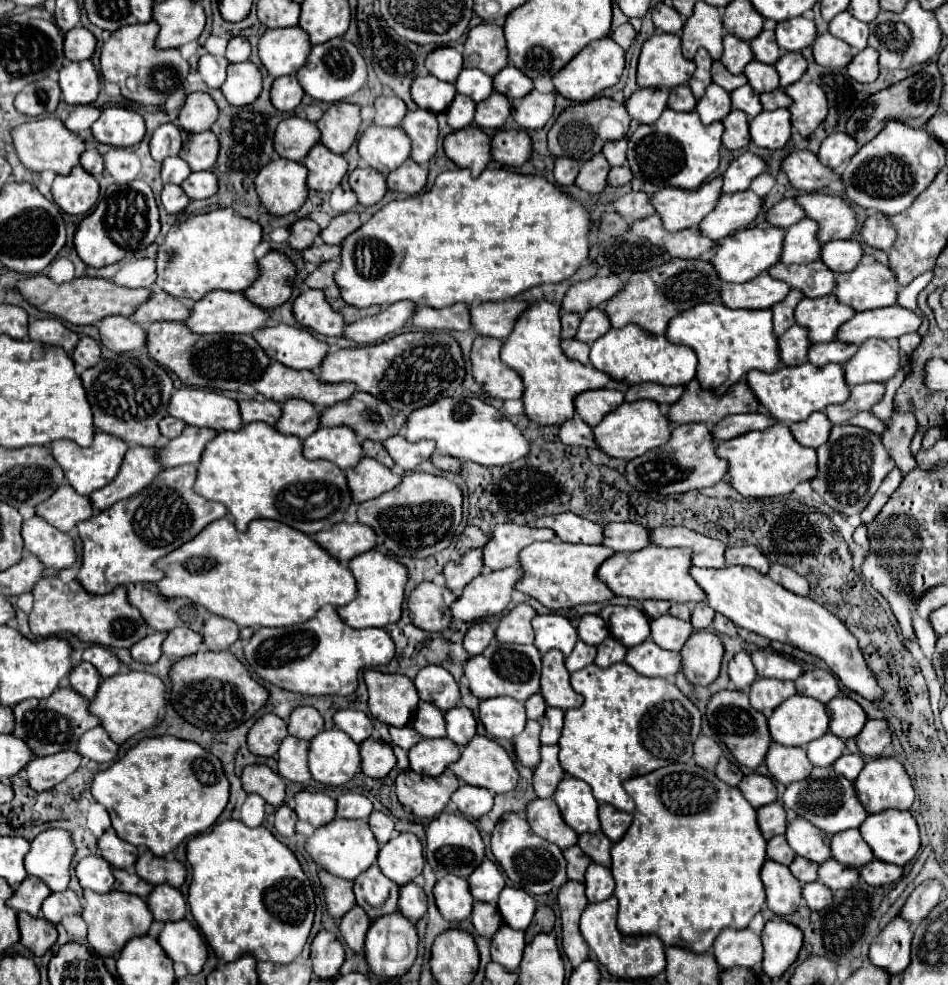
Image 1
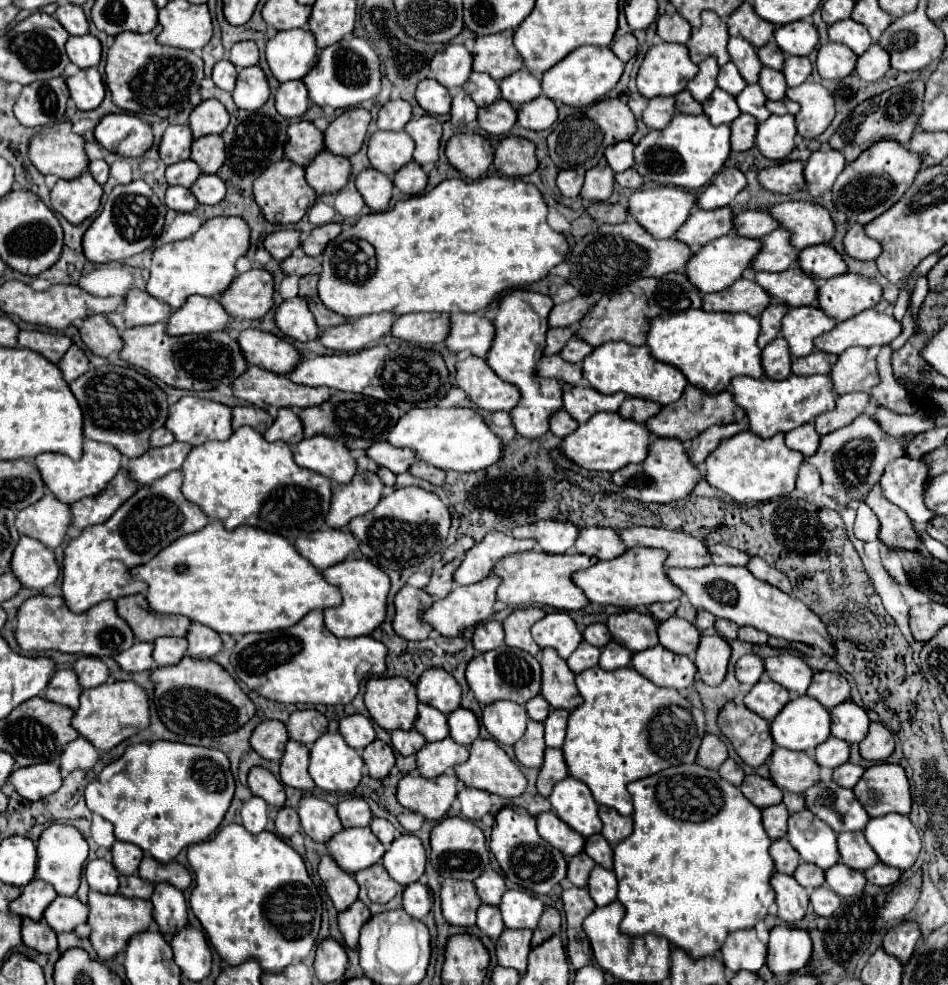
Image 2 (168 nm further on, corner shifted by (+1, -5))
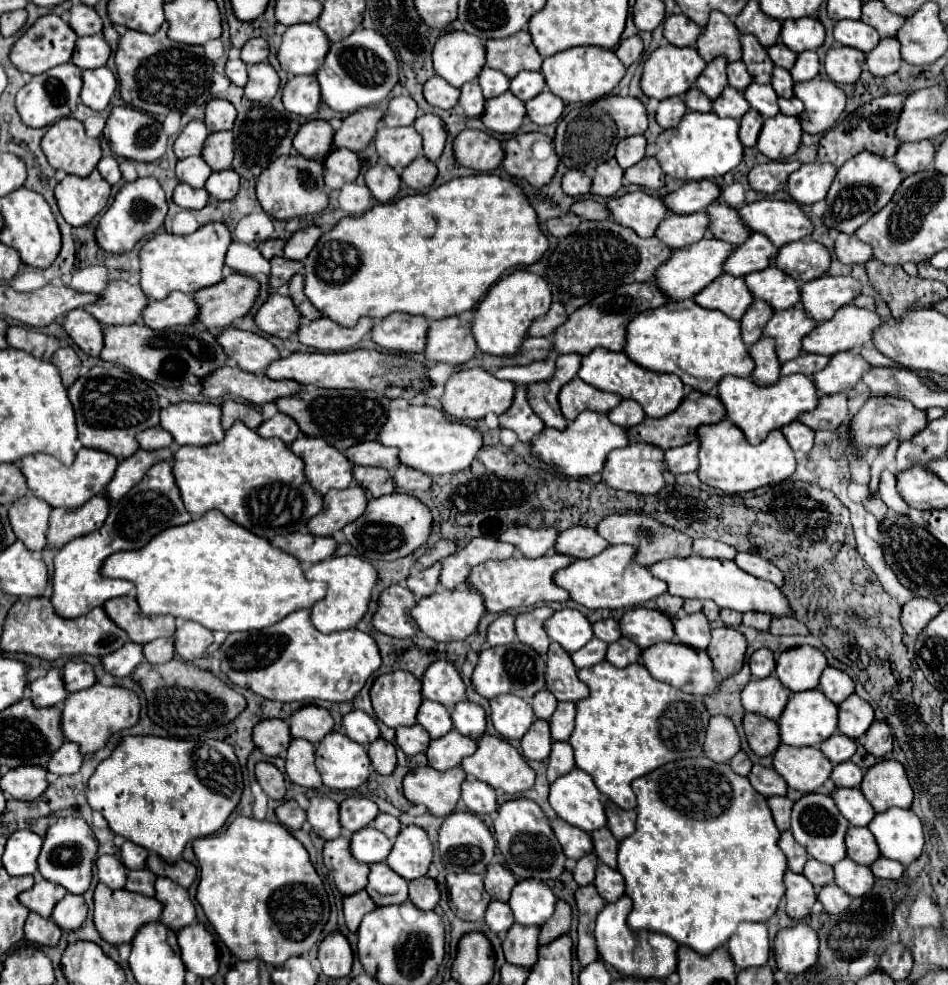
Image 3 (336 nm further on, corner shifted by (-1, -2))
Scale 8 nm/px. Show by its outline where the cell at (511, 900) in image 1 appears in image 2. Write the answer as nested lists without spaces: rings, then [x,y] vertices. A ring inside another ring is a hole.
[[[506,890],[500,902],[500,912],[506,928],[530,928],[534,930],[544,904],[530,892],[522,890]]]

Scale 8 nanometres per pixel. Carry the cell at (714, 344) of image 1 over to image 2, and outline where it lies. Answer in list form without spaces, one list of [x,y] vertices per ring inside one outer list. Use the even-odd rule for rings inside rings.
[[[688,309],[676,314],[663,314],[650,322],[648,348],[660,362],[678,366],[688,382],[706,394],[718,394],[730,386],[734,376],[762,378],[762,350],[756,344],[760,320],[746,314],[706,312]]]

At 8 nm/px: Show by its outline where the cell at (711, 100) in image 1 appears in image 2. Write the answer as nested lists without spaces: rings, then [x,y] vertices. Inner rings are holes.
[[[716,88],[702,106],[704,106],[704,114],[708,116],[710,124],[714,124],[714,126],[730,124],[740,114],[740,108],[738,108],[734,96],[730,96],[728,92],[724,92],[720,88]]]

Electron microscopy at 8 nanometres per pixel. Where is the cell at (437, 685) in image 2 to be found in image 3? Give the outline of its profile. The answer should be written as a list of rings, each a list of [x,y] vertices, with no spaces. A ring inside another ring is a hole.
[[[436,661],[422,675],[422,695],[452,711],[456,703],[466,701],[466,685],[452,663]]]

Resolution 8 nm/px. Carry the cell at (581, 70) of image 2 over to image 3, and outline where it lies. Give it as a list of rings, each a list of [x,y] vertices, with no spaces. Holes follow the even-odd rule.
[[[572,47],[544,59],[542,65],[548,89],[564,101],[594,101],[608,95],[624,77],[626,67],[612,49],[604,47]]]

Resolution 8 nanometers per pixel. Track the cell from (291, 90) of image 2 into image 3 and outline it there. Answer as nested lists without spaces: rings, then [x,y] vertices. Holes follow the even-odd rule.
[[[316,75],[292,77],[282,89],[282,101],[284,107],[296,115],[314,115],[320,105],[320,85]]]

